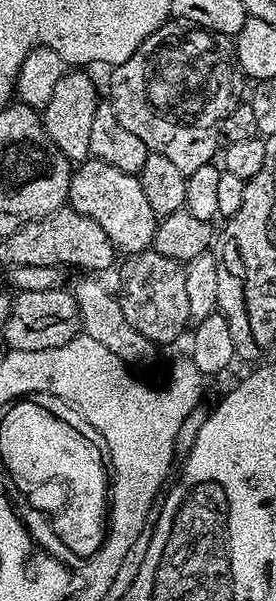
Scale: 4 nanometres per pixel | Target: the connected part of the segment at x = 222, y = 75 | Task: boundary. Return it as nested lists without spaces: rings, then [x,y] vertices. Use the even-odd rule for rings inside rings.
[[[164,26],[149,34],[149,38],[145,38],[145,42],[141,42],[141,46],[137,46],[137,50],[133,50],[133,54],[129,54],[125,62],[114,65],[109,103],[125,130],[137,134],[137,138],[145,142],[148,150],[165,154],[165,158],[169,158],[169,162],[173,162],[177,170],[189,173],[197,170],[197,166],[205,166],[216,159],[215,140],[217,141],[219,124],[237,103],[237,68],[228,57],[227,61],[219,53],[232,51],[233,44],[230,39],[206,30],[170,32],[169,29],[170,27]]]

